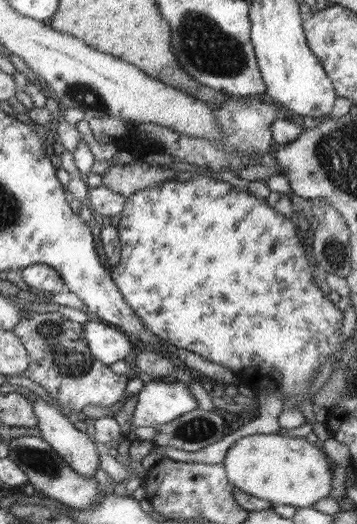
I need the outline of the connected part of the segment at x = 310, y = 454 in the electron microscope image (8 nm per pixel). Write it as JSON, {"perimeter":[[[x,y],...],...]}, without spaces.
{"perimeter":[[[252,434],[236,440],[225,453],[223,462],[228,481],[239,490],[267,500],[273,505],[288,504],[297,508],[313,507],[319,499],[327,498],[331,492],[333,466],[320,446],[308,442],[305,437],[275,434]]]}

